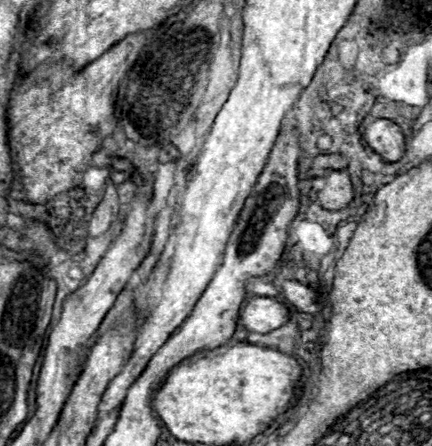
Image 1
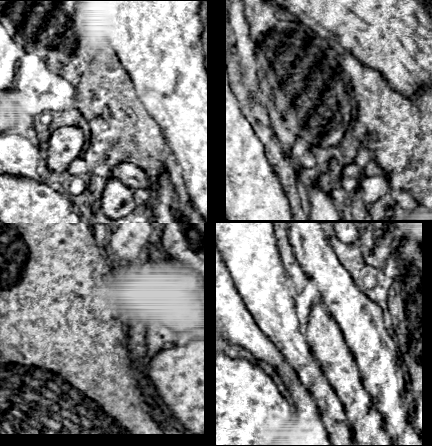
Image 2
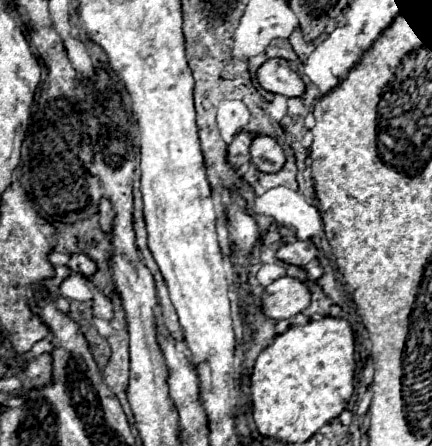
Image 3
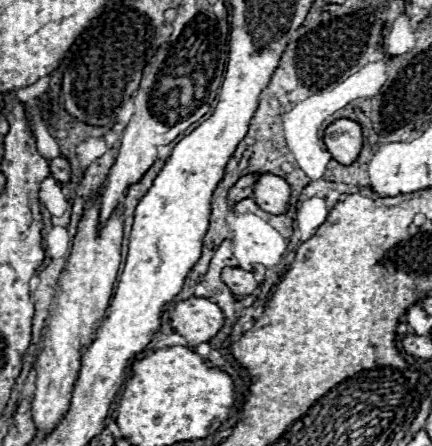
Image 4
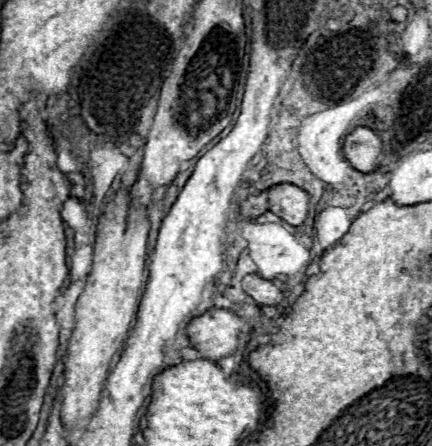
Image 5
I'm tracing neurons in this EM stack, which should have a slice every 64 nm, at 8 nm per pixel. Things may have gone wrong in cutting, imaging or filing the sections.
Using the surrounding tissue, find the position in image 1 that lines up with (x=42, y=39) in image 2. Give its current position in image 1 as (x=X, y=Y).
(x=403, y=31)

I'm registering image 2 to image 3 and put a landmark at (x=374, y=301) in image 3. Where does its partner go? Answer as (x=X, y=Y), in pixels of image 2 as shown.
(x=121, y=368)

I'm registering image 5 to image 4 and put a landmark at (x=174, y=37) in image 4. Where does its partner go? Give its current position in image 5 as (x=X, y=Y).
(x=193, y=52)

